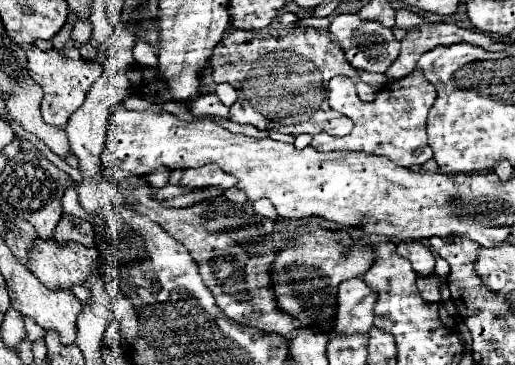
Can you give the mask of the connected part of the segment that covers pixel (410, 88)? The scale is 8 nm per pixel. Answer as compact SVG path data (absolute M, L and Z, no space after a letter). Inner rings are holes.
M419 67L399 79L399 81L389 81L377 91L377 99L371 103L363 103L357 93L355 85L349 77L337 75L329 81L327 87L327 101L329 105L339 111L347 113L353 121L353 131L345 137L329 137L325 133L319 133L313 137L311 147L323 153L331 151L347 151L347 153L371 153L371 155L383 155L389 161L393 161L399 167L411 167L411 165L423 165L433 157L433 151L427 145L427 131L425 131L425 121L427 113L433 107L437 99L437 89L431 87L431 83L423 77L423 71ZM415 151L421 151L421 155L415 155Z

